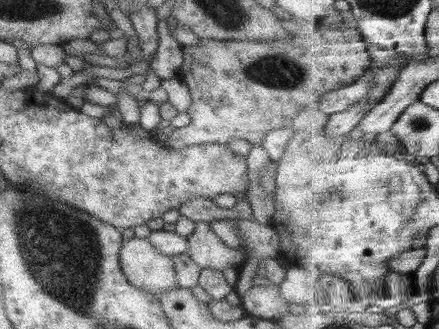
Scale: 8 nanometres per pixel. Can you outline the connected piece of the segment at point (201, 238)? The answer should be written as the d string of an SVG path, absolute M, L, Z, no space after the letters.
M197 221L194 231L186 237L188 241L186 254L200 267L221 271L233 267L237 271L243 267L247 254L241 247L231 249L219 237L215 236L208 223Z

